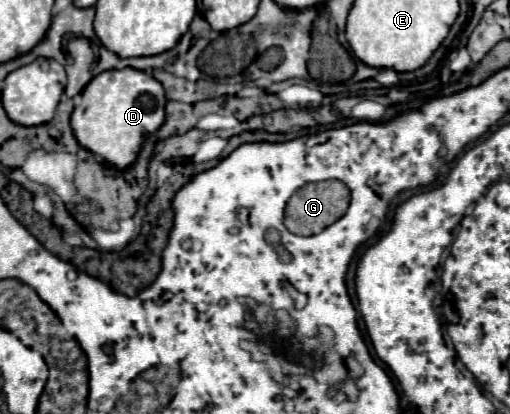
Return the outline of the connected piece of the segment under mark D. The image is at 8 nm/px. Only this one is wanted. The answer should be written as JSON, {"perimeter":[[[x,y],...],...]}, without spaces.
{"perimeter":[[[123,68],[123,70],[105,70],[101,74],[97,74],[81,92],[81,104],[75,106],[73,114],[71,114],[71,128],[75,132],[75,138],[79,140],[79,144],[87,150],[91,150],[93,154],[101,154],[105,162],[109,162],[111,166],[123,170],[129,164],[135,162],[137,152],[141,142],[155,132],[165,120],[165,92],[163,86],[147,72],[135,70],[135,68]]]}

